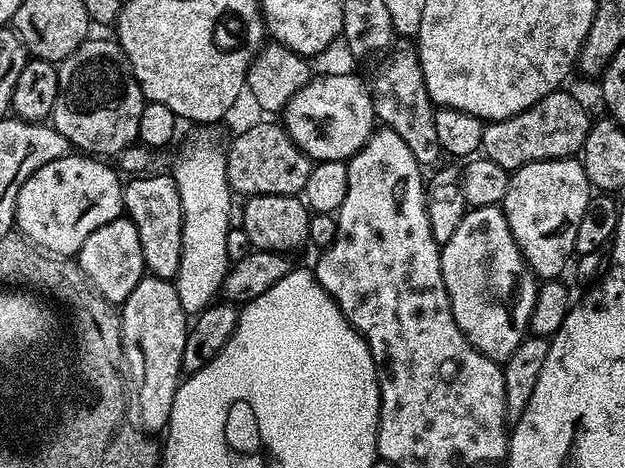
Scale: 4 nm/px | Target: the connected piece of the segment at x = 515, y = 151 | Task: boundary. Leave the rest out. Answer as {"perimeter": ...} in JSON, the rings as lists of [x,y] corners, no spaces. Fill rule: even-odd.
{"perimeter":[[[557,89],[552,91],[542,101],[538,101],[528,110],[524,110],[522,113],[515,115],[512,118],[501,119],[489,122],[483,131],[483,137],[481,140],[481,148],[483,154],[493,162],[498,159],[498,151],[504,149],[504,161],[508,163],[510,159],[518,161],[518,159],[526,158],[526,155],[534,155],[530,151],[536,151],[536,155],[548,155],[548,153],[554,153],[554,145],[556,145],[556,151],[558,151],[558,145],[564,147],[568,145],[570,149],[570,125],[568,125],[568,131],[564,127],[564,123],[576,123],[576,145],[583,146],[580,142],[582,138],[582,131],[586,127],[586,122],[589,121],[591,116],[588,111],[584,111],[581,103],[572,95],[564,92],[564,89]],[[558,125],[562,125],[560,129],[560,135],[558,135]],[[564,131],[568,135],[568,143],[566,143],[566,137],[564,137]],[[544,149],[550,149],[550,151],[544,151]]]}

